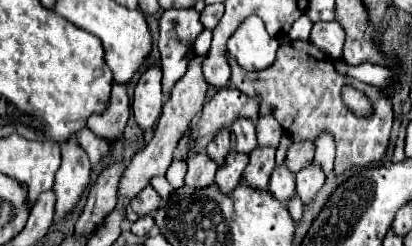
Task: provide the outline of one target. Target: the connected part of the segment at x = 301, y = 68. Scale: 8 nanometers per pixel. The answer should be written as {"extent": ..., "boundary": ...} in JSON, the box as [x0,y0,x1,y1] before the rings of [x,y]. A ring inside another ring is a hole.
{"extent":[227,40,393,174],"boundary":[[[307,40],[281,44],[275,62],[259,72],[245,72],[233,60],[231,54],[227,54],[227,60],[231,66],[231,82],[235,84],[235,88],[245,92],[247,96],[259,94],[263,98],[259,116],[273,114],[277,122],[283,126],[283,130],[287,130],[293,136],[295,142],[303,140],[313,142],[321,130],[333,132],[337,144],[337,166],[335,166],[337,174],[357,164],[377,162],[385,154],[393,126],[391,100],[377,86],[369,86],[353,78],[339,76],[333,68],[331,58],[325,52],[321,52],[315,44],[309,44]],[[345,86],[353,86],[359,92],[363,92],[373,104],[373,114],[367,116],[351,114],[345,102],[341,100],[341,90]]]}

